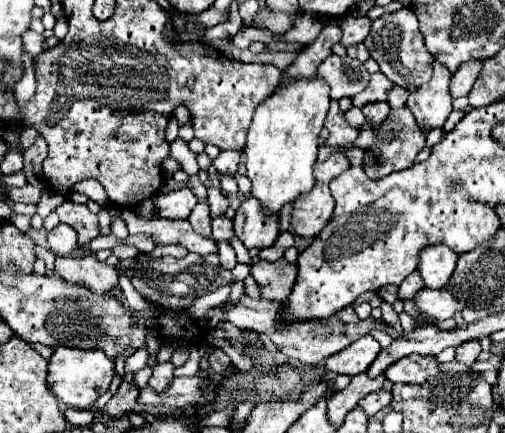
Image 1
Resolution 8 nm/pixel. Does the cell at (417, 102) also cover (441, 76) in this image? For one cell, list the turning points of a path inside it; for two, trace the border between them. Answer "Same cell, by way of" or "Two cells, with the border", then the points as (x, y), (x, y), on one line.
Same cell, by way of (431, 91)

